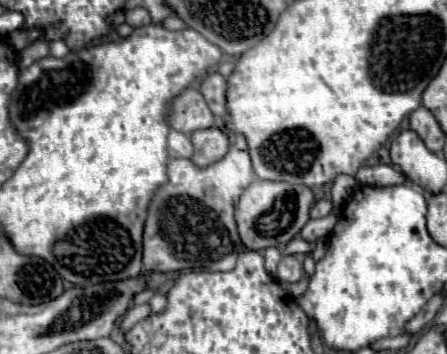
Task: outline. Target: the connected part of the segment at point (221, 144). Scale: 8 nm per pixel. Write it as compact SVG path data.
M210 127L210 129L202 129L202 131L194 131L192 143L194 143L192 161L198 167L206 167L206 165L220 161L226 155L226 151L230 147L230 137L224 129Z

